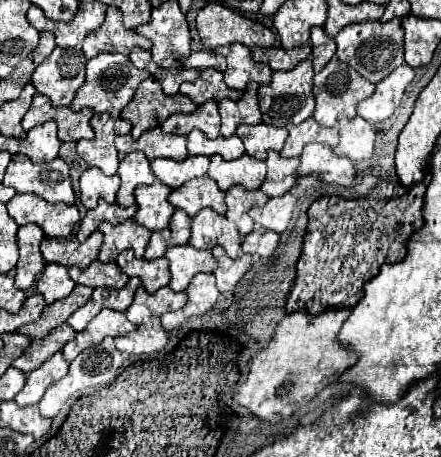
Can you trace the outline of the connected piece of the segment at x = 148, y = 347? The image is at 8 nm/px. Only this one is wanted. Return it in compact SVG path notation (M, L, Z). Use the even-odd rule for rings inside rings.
M157 316L145 318L145 322L137 326L133 332L129 332L127 336L115 338L117 350L125 354L153 354L163 350L167 342L169 336L163 330L161 320Z

